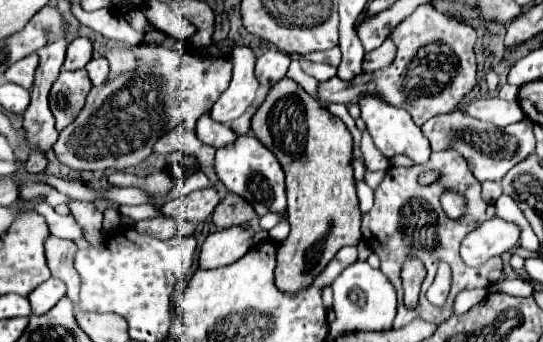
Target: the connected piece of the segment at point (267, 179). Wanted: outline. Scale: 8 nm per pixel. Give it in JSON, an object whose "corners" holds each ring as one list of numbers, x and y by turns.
{"corners":[[253,133,237,137,233,143,217,149,215,171,217,171,217,177,225,183,225,187,229,191,245,197,251,203,251,207,255,209,255,213,259,217,263,217,265,213,279,213,281,215,281,221,269,231,271,239,275,239,279,243,289,235,289,223,285,219,285,211,287,211,285,173,277,161,277,157]]}

